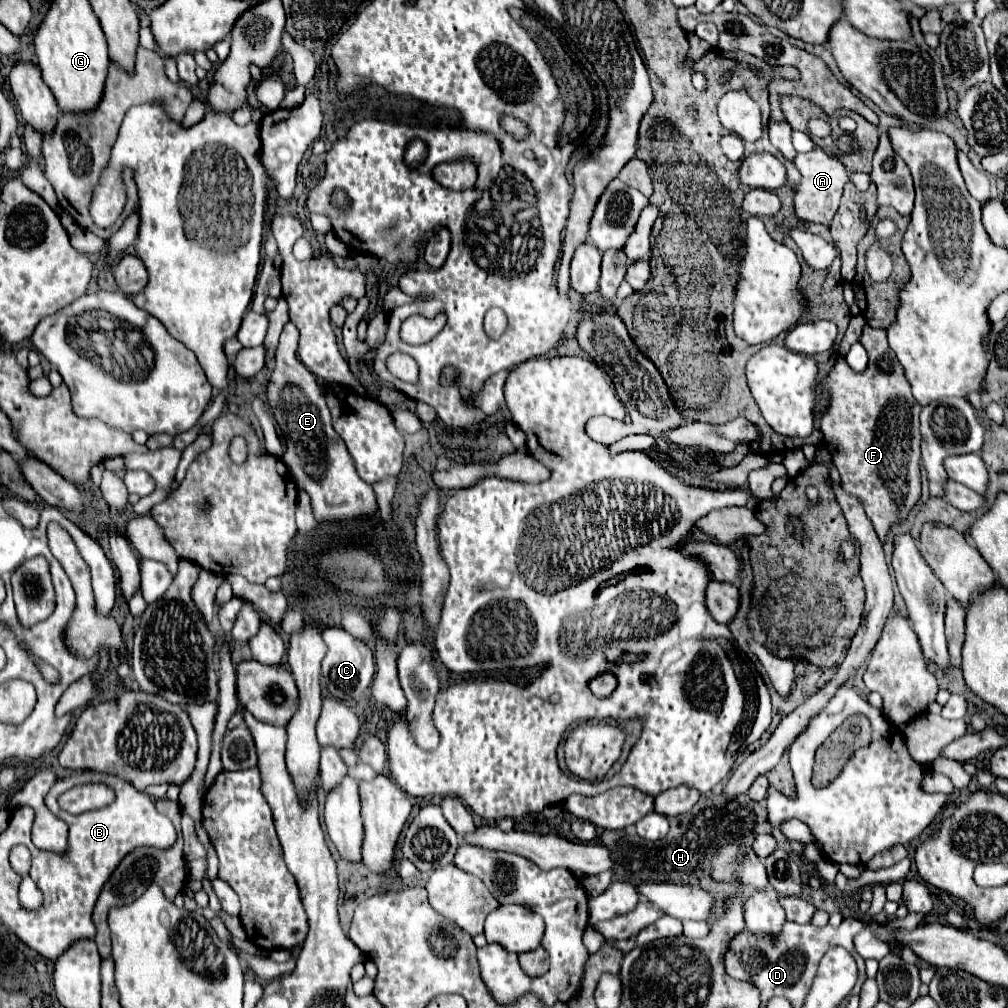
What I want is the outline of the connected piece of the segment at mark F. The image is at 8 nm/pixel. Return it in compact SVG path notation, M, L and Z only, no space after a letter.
M864 326L860 344L868 352L868 368L860 374L848 368L844 358L838 358L834 368L828 372L822 388L828 392L828 406L820 418L820 430L824 434L824 446L832 454L832 462L842 476L844 492L856 496L872 522L880 542L886 542L888 530L894 524L908 520L910 510L920 500L920 410L922 406L914 400L910 384L904 376L904 368L898 362L894 350L888 346L886 330Z

